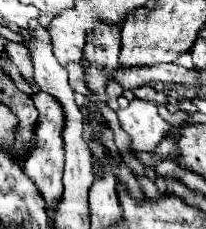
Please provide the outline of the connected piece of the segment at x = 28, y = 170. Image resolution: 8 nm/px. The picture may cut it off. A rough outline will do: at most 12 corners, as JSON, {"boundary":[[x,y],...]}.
{"boundary":[[33,95],[37,147],[23,163],[45,203],[63,195],[63,109]]}

